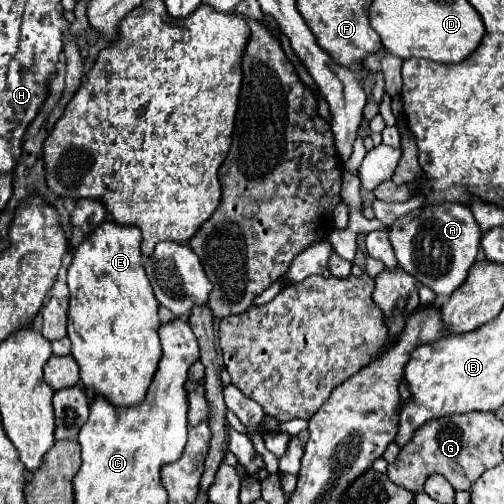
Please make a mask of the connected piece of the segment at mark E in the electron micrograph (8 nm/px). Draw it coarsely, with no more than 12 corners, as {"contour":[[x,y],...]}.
{"contour":[[111,220],[67,270],[81,384],[143,402],[161,358],[141,232]]}

